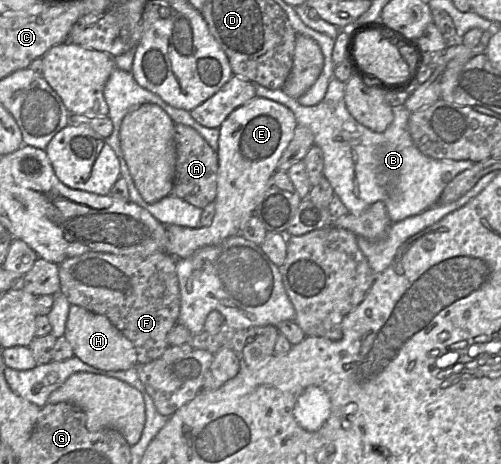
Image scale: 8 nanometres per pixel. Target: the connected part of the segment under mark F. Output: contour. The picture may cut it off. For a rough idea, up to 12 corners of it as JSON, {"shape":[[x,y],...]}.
{"shape":[[88,252],[59,264],[71,305],[160,358],[178,323],[177,259]]}

